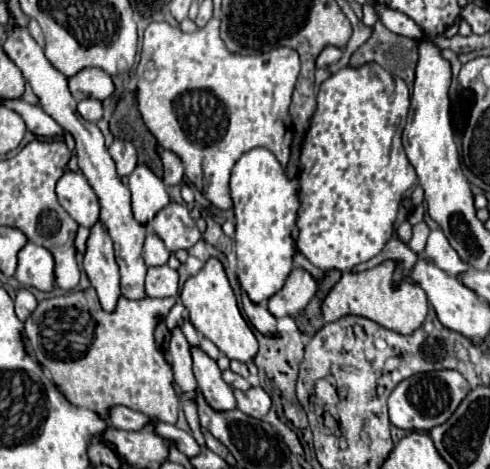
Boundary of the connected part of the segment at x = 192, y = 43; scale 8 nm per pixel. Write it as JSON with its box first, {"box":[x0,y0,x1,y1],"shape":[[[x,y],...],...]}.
{"box":[136,19,300,209],"shape":[[[210,19],[204,29],[194,33],[182,33],[168,23],[150,23],[142,39],[142,55],[136,67],[136,99],[140,115],[156,137],[156,141],[174,151],[182,163],[190,183],[218,209],[232,209],[228,191],[228,179],[234,163],[246,151],[254,147],[270,149],[282,167],[290,159],[292,121],[290,121],[290,97],[300,73],[300,57],[290,47],[276,47],[262,55],[238,55],[230,53],[220,39],[220,21]]]}

